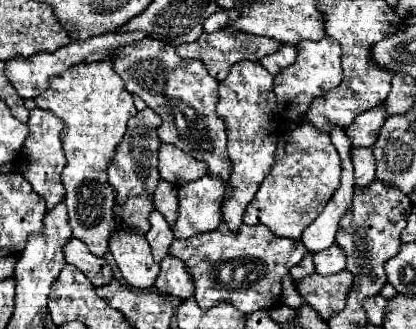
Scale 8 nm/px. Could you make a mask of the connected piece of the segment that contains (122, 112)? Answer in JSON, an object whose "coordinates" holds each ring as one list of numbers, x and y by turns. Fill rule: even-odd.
{"coordinates":[[104,60,70,66,64,74,52,78,48,90,44,90,44,94,40,94,34,102,38,108,54,112,66,124,62,134,66,154,62,184,66,188,64,200,68,206,70,226,74,236,80,238,92,254,104,256,118,226,114,218,114,190,106,180,106,166,112,162,112,154,122,142,126,122,136,116,132,94,124,90,122,78,116,76,108,60]]}

